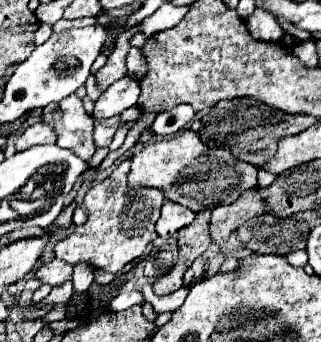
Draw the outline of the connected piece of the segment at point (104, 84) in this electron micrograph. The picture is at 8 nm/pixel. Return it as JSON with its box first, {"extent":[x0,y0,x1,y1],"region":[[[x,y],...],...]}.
{"extent":[95,29,139,89],"region":[[[129,29],[129,31],[123,31],[117,41],[115,41],[115,49],[113,53],[107,57],[107,63],[95,73],[95,79],[97,79],[97,85],[101,89],[107,89],[111,83],[115,83],[117,79],[123,79],[127,75],[127,67],[125,67],[125,55],[127,51],[131,49],[129,45],[129,39],[137,33],[139,29]]]}

